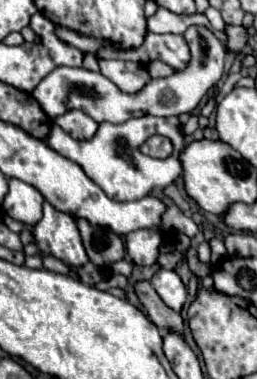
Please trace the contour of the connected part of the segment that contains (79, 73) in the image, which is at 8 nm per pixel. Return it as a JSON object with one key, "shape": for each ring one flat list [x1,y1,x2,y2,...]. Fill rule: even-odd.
{"shape":[[188,27,184,33,184,39,188,41,188,47,192,53,190,63,182,71,174,71,170,77,150,79,138,93,124,93,112,81,108,81,102,73,92,73,82,67,80,69,56,67,38,83,38,87,32,91,32,97,36,97,36,101,42,105,44,113,48,113,50,119,72,109,84,111,98,123,102,121,124,123,144,113,154,117,172,117,172,115,192,113,202,101,204,93,208,93,222,79,226,49,214,37,214,33,204,27]]}

